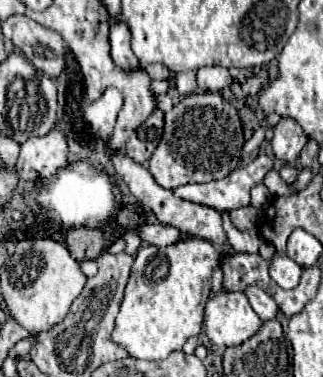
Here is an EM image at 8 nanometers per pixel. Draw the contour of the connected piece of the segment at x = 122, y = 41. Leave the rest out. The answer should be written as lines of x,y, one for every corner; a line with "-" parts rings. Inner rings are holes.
116,23
110,27
110,53
112,61
116,61
116,65
120,65
120,69
124,71
140,67
136,55
130,49
130,31
124,23

